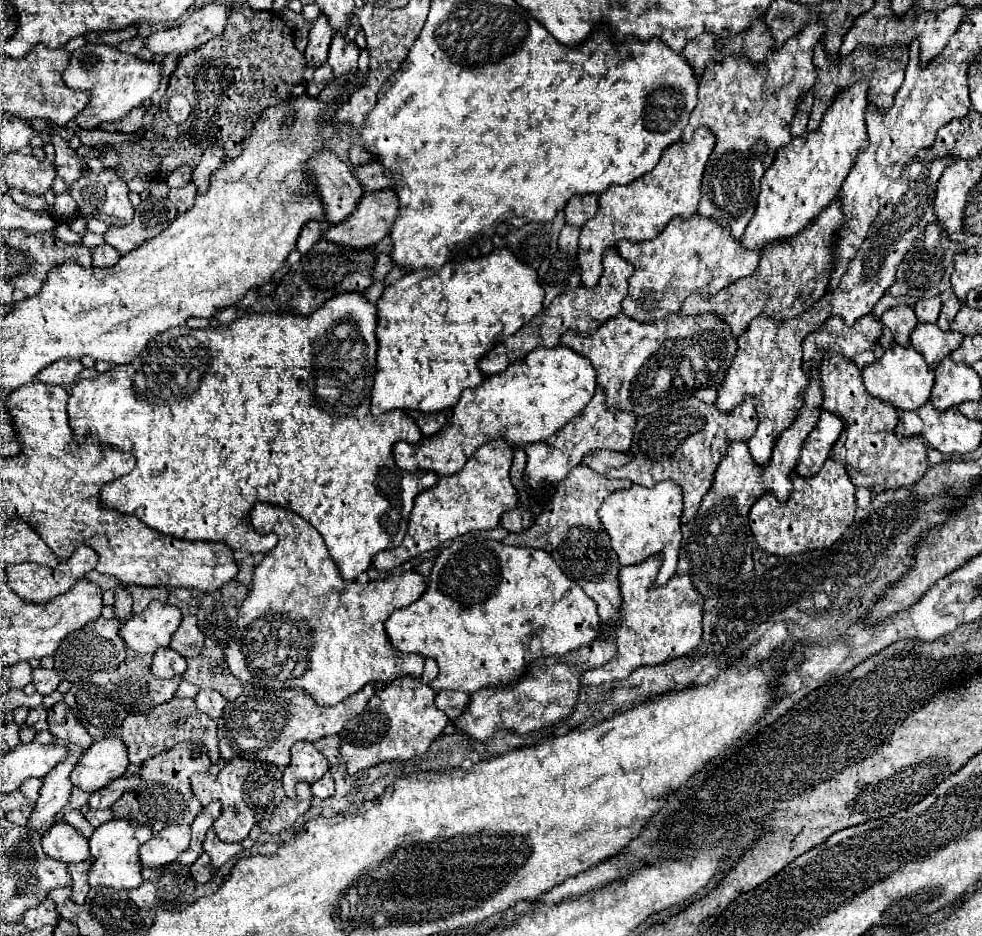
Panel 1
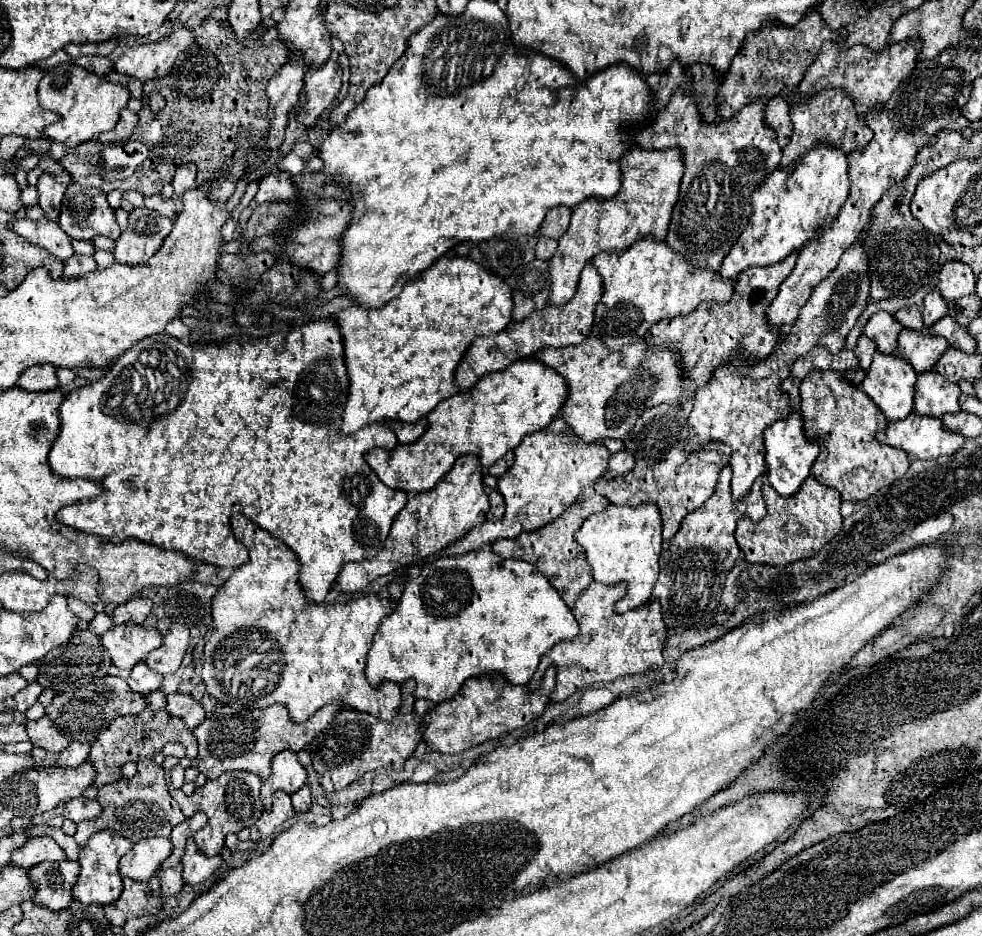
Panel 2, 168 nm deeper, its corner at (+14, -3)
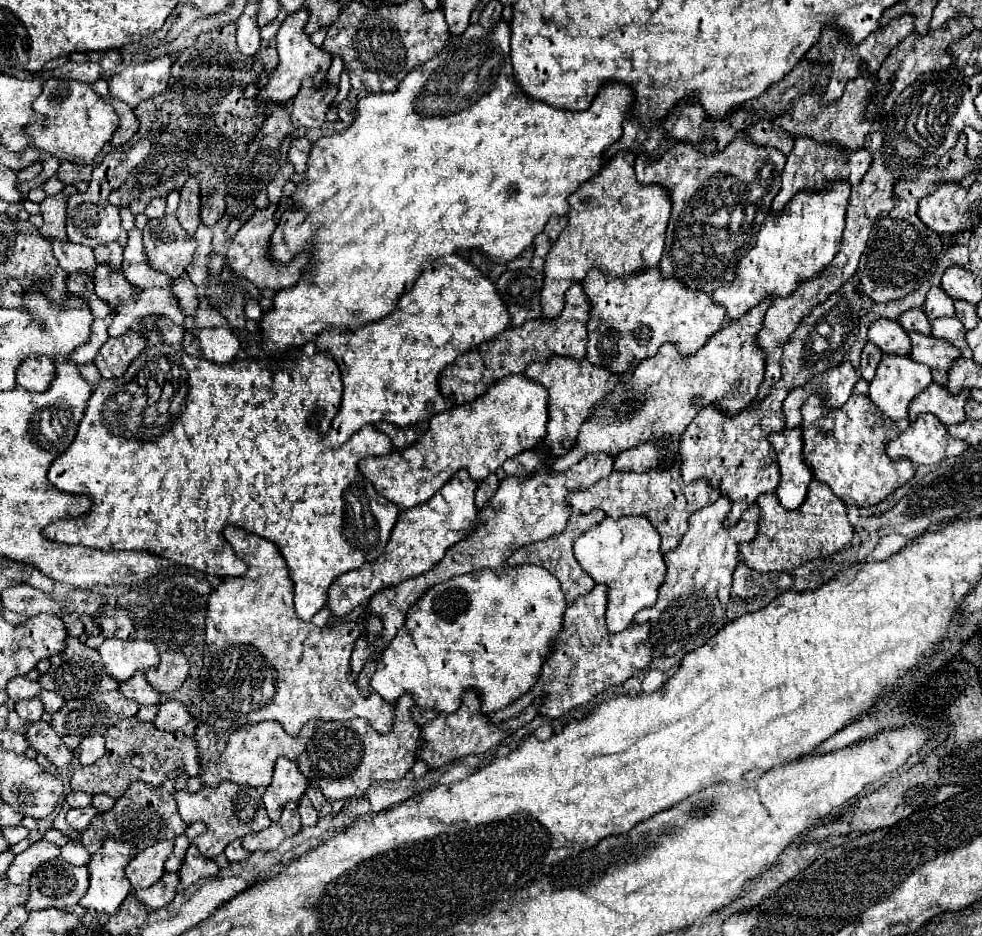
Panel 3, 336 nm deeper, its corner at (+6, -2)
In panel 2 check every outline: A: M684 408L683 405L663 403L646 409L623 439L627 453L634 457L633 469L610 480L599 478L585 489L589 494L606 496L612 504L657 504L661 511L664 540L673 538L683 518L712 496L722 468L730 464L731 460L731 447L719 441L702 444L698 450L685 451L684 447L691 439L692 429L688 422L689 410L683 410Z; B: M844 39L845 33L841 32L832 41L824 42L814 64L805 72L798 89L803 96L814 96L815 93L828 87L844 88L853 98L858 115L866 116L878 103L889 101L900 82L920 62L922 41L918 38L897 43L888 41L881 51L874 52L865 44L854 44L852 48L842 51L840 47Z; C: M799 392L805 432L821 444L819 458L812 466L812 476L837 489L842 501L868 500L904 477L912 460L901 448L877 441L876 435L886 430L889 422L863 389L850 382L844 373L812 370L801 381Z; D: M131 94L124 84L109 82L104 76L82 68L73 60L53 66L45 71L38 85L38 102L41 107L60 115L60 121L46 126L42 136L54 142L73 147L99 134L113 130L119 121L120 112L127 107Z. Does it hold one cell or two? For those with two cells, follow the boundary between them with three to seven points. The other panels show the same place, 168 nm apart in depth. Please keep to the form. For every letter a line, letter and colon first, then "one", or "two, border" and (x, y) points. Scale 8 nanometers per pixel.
A: one
B: one
C: one
D: one

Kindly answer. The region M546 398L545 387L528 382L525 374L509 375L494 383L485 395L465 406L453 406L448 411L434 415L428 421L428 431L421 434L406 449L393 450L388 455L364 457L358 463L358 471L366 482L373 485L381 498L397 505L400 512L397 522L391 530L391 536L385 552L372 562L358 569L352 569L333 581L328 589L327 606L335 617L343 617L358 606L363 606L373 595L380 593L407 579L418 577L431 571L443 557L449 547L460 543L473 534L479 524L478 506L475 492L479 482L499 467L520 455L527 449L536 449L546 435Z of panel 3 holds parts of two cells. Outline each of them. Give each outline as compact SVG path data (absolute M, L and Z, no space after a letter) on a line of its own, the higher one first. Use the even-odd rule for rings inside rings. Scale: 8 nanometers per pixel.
M525 374L509 375L508 378L494 383L485 395L475 399L473 403L453 406L448 411L434 415L428 421L428 431L406 449L393 450L383 456L364 457L358 463L358 471L365 477L366 482L373 485L381 498L397 505L400 510L411 509L431 499L458 471L467 470L470 478L479 483L508 460L527 449L535 450L539 446L546 435L546 398L545 387L528 382Z
M467 470L458 471L431 499L411 509L400 510L385 552L374 561L339 576L329 586L326 605L331 613L342 618L356 607L368 603L373 595L387 587L431 571L443 559L449 547L473 534L479 524L479 508L475 503L477 485Z

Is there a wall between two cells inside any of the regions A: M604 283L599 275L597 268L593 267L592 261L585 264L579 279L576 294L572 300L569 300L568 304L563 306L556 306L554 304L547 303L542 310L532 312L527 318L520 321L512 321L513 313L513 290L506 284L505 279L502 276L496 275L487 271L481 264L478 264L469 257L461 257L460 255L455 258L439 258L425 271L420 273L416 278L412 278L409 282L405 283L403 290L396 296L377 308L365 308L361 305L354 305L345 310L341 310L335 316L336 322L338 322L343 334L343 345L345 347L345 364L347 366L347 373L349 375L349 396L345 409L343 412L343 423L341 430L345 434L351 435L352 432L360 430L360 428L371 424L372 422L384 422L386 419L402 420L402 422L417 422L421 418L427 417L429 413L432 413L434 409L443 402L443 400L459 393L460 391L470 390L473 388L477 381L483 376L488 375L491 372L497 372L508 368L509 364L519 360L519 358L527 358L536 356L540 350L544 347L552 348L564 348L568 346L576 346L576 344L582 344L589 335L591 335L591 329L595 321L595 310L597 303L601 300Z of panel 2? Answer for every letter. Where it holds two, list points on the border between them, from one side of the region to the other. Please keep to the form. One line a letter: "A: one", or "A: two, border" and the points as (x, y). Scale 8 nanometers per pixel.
A: two, border (512, 321), (497, 335), (477, 337), (468, 346), (454, 369), (454, 381), (460, 390)

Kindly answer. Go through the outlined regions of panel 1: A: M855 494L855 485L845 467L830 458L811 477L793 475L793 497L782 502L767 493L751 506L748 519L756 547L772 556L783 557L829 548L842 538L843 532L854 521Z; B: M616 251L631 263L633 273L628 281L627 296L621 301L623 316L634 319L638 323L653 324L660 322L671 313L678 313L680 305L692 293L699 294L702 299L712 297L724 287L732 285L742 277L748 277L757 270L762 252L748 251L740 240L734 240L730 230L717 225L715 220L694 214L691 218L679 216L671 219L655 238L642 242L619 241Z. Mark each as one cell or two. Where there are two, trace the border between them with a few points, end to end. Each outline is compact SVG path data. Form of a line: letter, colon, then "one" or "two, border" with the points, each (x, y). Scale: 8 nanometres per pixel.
A: one
B: one

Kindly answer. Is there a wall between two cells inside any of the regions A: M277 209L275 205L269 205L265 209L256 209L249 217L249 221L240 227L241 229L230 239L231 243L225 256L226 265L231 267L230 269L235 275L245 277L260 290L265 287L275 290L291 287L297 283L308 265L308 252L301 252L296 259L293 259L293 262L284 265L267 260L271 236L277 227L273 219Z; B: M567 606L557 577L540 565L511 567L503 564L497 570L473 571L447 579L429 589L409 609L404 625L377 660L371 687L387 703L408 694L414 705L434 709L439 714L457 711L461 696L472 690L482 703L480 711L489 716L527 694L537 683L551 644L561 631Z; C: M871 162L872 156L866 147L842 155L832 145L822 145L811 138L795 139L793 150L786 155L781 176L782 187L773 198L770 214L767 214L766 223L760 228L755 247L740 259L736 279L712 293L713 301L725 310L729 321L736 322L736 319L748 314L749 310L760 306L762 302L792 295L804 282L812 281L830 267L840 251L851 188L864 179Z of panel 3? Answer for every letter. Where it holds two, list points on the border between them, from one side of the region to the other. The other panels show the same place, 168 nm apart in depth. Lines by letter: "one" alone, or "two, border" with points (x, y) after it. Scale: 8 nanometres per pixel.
A: one
B: one
C: two, border (851, 186), (846, 183), (833, 183), (818, 192), (799, 193), (780, 213), (770, 214)

